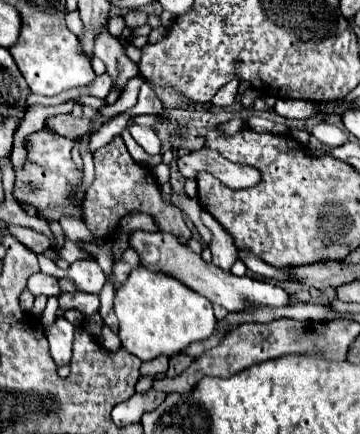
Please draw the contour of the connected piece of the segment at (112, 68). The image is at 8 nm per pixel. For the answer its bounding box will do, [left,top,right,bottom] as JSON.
[95,30,139,92]

